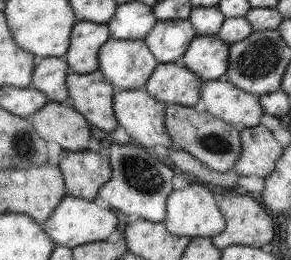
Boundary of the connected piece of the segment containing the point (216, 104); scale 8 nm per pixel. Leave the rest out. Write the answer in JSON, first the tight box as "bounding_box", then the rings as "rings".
{"bounding_box":[200,81,264,132],"rings":[[[204,81],[200,99],[209,115],[232,125],[238,132],[259,125],[264,114],[258,97],[233,87],[228,81]]]}

